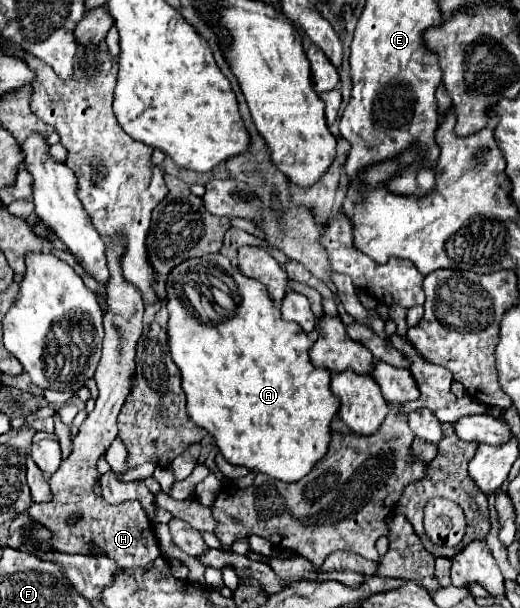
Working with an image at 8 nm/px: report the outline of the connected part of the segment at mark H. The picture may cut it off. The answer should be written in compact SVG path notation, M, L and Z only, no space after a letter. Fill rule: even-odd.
M105 241L107 245L107 265L109 265L109 273L111 273L111 281L109 281L109 309L113 309L113 317L117 317L117 323L121 325L121 329L113 329L113 317L105 317L103 325L105 325L105 339L103 339L103 357L97 365L97 387L99 387L99 397L97 397L97 405L95 409L87 415L87 419L83 421L83 425L79 427L77 437L73 439L73 451L67 459L63 459L61 467L51 475L49 485L51 485L51 493L53 499L47 503L35 503L29 507L29 517L33 517L35 523L43 525L45 529L51 531L51 539L49 545L57 551L63 553L85 553L85 555L93 555L95 549L89 545L93 543L95 547L99 547L101 553L105 553L107 557L111 557L117 565L121 567L137 567L137 565L147 565L149 561L153 561L153 557L161 555L161 547L159 541L155 537L155 529L151 525L151 519L147 517L147 511L143 509L141 501L127 501L121 505L107 505L103 501L103 497L97 497L93 491L93 483L95 479L99 479L99 471L97 471L97 459L101 453L105 453L105 449L113 443L113 439L117 437L117 413L121 411L127 395L129 395L129 379L131 373L135 371L135 347L137 341L141 337L141 319L143 319L143 305L141 305L141 297L137 297L137 289L133 289L133 285L125 285L125 279L121 277L121 267L117 265L117 249L113 249L113 245L109 245L109 241ZM73 515L79 515L79 521L69 523L69 519Z

